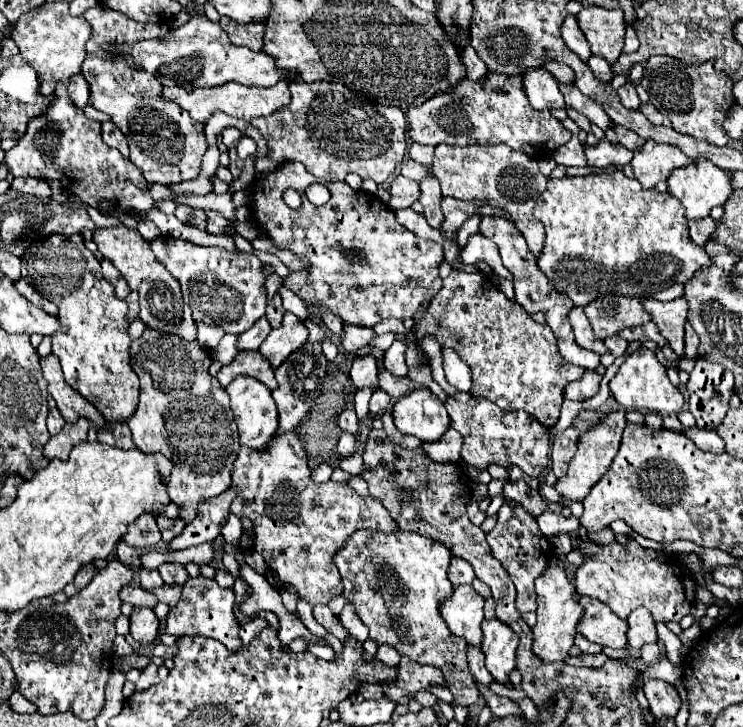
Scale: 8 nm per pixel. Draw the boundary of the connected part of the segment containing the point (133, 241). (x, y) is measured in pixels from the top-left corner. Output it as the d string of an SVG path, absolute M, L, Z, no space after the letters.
M119 224L111 228L97 228L93 232L93 240L99 246L99 252L107 260L111 260L113 266L123 274L129 288L139 292L139 304L141 304L139 318L145 322L147 328L153 328L163 334L177 334L185 342L197 340L197 326L191 318L191 308L181 298L179 282L155 260L149 242L145 242L139 232Z

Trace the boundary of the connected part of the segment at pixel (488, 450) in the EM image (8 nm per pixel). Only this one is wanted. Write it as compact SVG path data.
M449 398L445 408L451 416L451 426L463 436L461 456L465 462L475 468L487 468L489 464L499 464L509 468L511 464L519 466L529 476L543 476L549 466L549 432L537 420L529 418L525 412L503 412L489 400L459 402Z

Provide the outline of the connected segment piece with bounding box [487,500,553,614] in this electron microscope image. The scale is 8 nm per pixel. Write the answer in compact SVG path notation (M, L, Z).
M505 500L505 504L501 506L497 520L503 520L501 524L495 524L495 528L487 534L487 542L491 546L493 556L503 564L503 568L509 572L515 588L517 588L517 610L523 612L531 612L537 608L535 602L535 588L533 582L535 578L539 578L545 568L549 558L553 556L551 550L551 542L545 538L545 534L539 530L535 518L525 512L525 508L513 500Z

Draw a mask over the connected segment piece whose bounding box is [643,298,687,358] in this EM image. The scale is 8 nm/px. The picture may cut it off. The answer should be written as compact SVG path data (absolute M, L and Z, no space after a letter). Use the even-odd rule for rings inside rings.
M677 298L671 302L643 300L643 308L651 314L651 320L659 326L659 332L667 338L671 350L681 358L683 356L683 326L687 320L687 302Z

